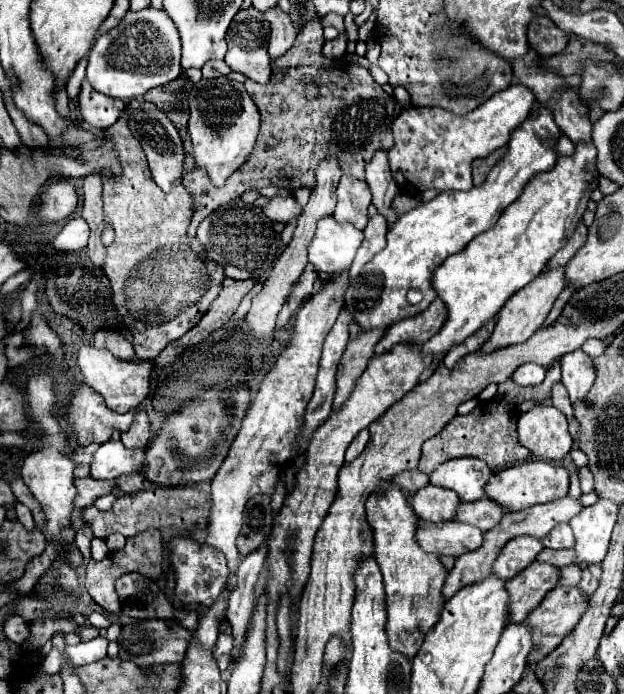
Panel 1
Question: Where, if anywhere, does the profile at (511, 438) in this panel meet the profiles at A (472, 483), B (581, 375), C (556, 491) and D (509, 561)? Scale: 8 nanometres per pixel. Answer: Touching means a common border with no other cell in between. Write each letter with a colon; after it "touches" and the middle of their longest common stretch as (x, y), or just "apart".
A: touches (462, 457)
B: touches (560, 370)
C: touches (512, 465)
D: apart

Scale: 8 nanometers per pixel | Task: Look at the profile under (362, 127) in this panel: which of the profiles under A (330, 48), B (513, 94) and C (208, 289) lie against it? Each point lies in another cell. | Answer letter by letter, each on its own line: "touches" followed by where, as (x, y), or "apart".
A: touches (327, 58)
B: touches (392, 133)
C: touches (191, 205)

